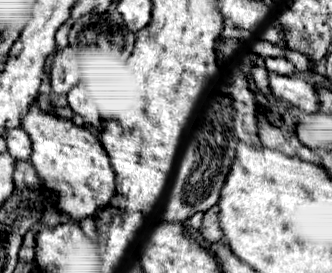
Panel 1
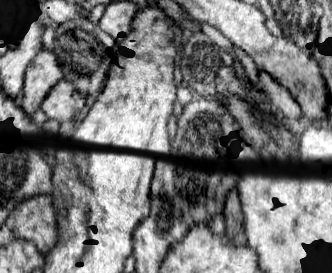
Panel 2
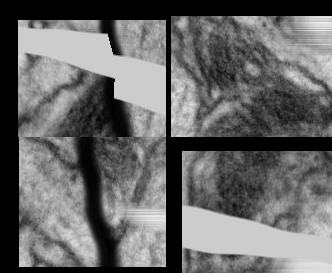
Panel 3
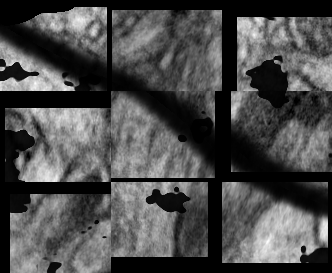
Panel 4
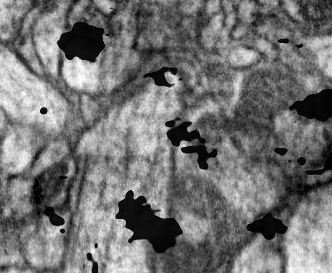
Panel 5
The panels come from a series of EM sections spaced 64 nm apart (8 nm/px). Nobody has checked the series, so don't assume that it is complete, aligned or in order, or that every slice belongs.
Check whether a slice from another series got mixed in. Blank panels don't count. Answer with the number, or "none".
none

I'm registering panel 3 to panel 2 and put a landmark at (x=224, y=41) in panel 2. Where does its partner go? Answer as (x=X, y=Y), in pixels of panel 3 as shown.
(x=241, y=35)

